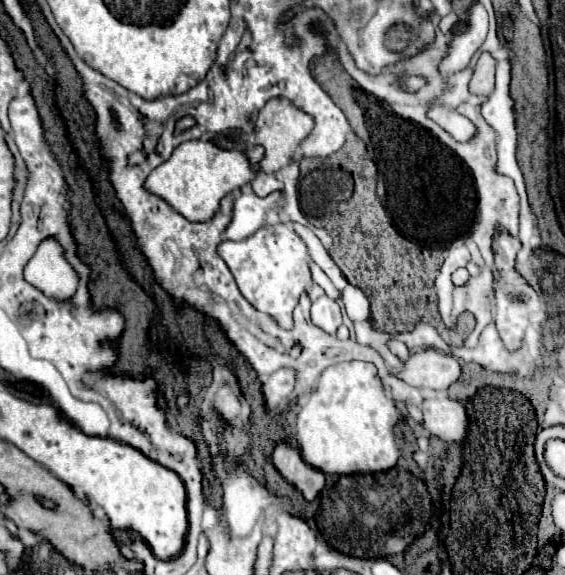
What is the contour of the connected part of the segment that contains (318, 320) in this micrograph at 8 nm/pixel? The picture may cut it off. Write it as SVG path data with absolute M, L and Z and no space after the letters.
M321 296L311 306L311 320L315 326L325 330L327 334L335 334L337 328L341 326L339 304L335 300L331 300L329 296Z

